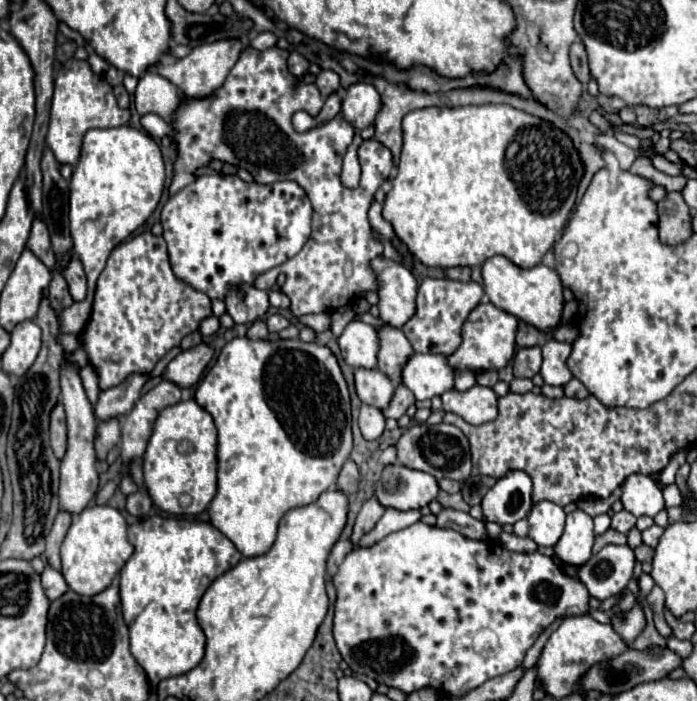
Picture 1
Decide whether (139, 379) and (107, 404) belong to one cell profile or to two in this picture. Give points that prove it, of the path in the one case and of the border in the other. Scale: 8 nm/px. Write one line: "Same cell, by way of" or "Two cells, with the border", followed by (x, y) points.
Same cell, by way of (121, 405)

